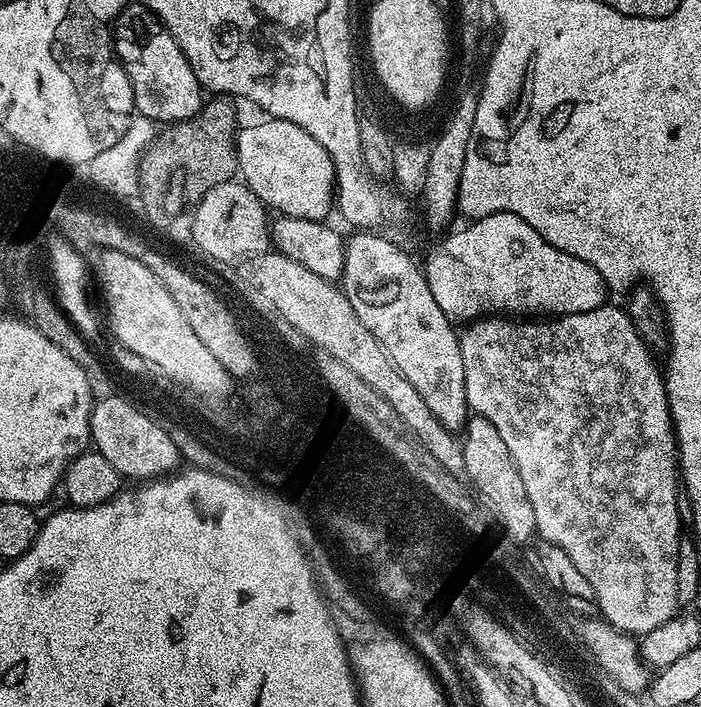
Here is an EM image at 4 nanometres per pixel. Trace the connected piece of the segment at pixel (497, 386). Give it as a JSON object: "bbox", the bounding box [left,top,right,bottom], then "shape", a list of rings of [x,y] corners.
{"bbox":[459,306,682,634],"shape":[[[605,306],[586,310],[582,314],[570,314],[555,318],[505,318],[493,314],[487,318],[477,318],[459,333],[462,367],[465,371],[465,392],[468,407],[473,413],[498,430],[498,438],[506,442],[518,475],[526,485],[526,498],[534,506],[536,530],[540,540],[550,542],[566,550],[574,561],[574,566],[585,576],[586,582],[594,590],[595,607],[600,607],[599,615],[614,625],[619,632],[643,634],[662,626],[671,616],[677,615],[675,586],[677,585],[677,563],[679,542],[682,539],[682,523],[678,514],[678,447],[672,426],[672,415],[668,409],[668,395],[664,389],[665,377],[656,369],[653,353],[645,346],[634,322],[623,307]]]}

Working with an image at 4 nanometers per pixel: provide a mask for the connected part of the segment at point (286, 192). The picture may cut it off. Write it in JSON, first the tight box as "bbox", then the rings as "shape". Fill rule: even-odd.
{"bbox":[236,118,336,220],"shape":[[[264,118],[261,124],[248,124],[245,128],[243,125],[236,134],[236,167],[243,183],[248,185],[248,191],[269,209],[277,208],[275,211],[281,216],[324,220],[327,212],[333,211],[336,171],[330,154],[326,154],[326,150],[322,150],[302,126],[294,126],[294,122]]]}

